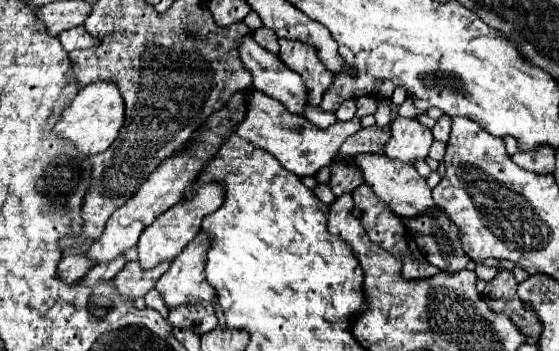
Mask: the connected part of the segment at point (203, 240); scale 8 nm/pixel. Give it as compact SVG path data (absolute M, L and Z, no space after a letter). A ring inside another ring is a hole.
M199 232L157 282L155 288L165 298L169 308L179 306L181 302L211 302L215 298L215 290L205 278L209 246L209 236Z

